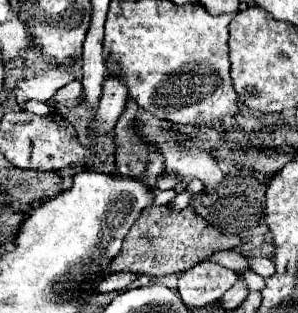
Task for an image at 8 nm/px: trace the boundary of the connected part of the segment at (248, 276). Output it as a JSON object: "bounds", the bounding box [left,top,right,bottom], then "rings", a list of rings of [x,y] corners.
{"bounds":[238,269,264,291],"rings":[[[246,269],[246,271],[238,273],[238,275],[244,279],[244,283],[250,287],[250,291],[262,291],[262,287],[264,287],[264,279],[262,279],[260,275],[256,275],[254,271]]]}

